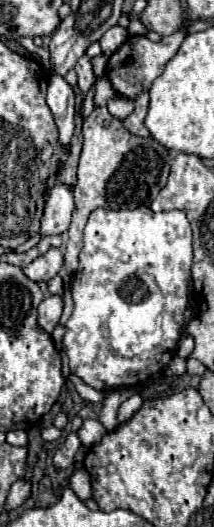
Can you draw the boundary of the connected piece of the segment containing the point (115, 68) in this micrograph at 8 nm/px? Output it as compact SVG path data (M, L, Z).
M185 19L185 23L181 25L179 31L175 31L173 35L169 37L163 37L159 43L153 43L149 41L145 35L131 35L127 37L127 41L111 55L109 63L107 63L107 79L111 81L115 93L123 99L135 99L141 91L147 91L151 87L151 83L155 81L155 77L159 77L167 65L167 61L179 51L185 35L187 35L187 29L191 25L191 19Z

